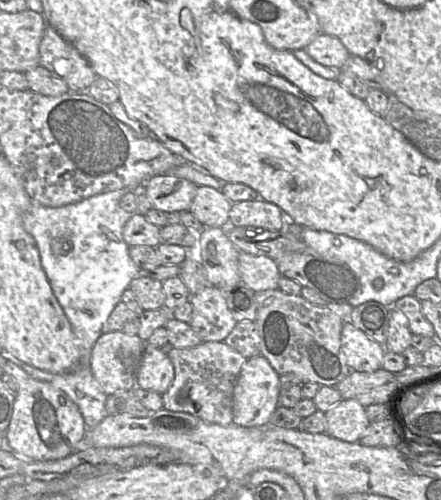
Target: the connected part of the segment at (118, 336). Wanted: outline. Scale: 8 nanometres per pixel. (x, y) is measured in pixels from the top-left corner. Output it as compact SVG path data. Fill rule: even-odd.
M120 331L104 333L95 342L91 355L91 370L107 396L117 392L127 392L137 386L137 371L145 348L146 341L139 335L129 335Z

